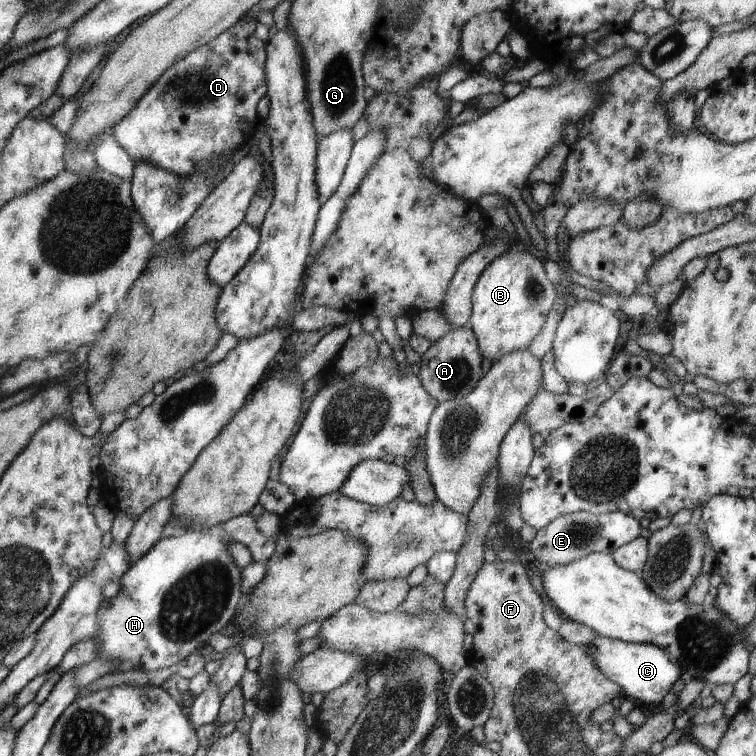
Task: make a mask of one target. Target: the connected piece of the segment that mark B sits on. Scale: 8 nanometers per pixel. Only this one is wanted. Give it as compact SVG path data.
M520 245L511 247L488 264L474 285L468 326L478 337L484 358L496 362L510 352L528 349L555 303L556 288L546 278L542 260Z

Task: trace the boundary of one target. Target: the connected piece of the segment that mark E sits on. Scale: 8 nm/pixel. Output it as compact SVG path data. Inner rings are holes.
M620 511L604 514L574 512L555 518L546 527L537 529L535 538L530 542L532 554L548 566L564 566L591 553L612 554L617 548L630 543L640 536L642 527L635 516Z

